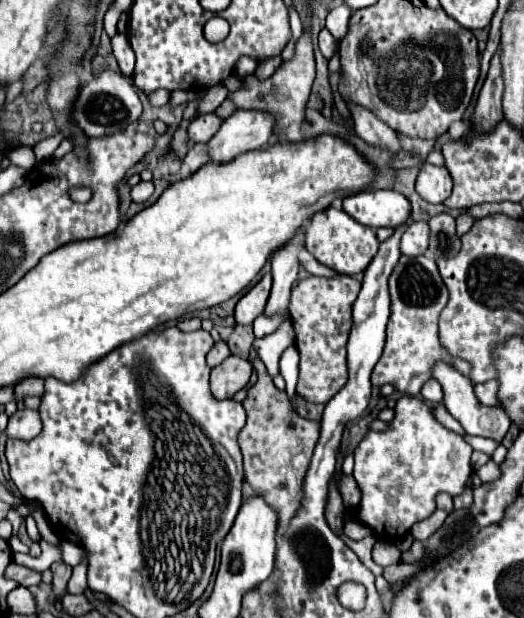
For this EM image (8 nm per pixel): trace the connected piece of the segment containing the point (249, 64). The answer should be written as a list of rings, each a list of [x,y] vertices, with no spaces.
[[[242,56],[242,58],[238,60],[238,64],[236,64],[236,76],[238,76],[238,78],[248,76],[248,74],[252,74],[252,72],[256,70],[256,66],[258,66],[258,60],[248,58],[248,56]]]

